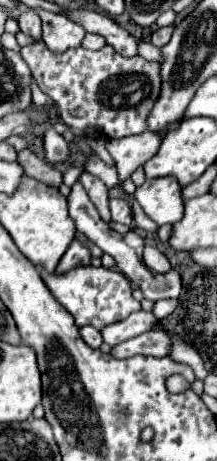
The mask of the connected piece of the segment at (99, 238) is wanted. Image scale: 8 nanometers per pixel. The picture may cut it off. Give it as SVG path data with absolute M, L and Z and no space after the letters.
M77 181L71 188L71 193L67 197L68 210L70 217L76 224L76 229L83 233L90 242L94 242L102 252L110 254L116 260L116 266L120 268L120 272L142 290L146 300L162 300L162 298L178 298L182 292L182 278L178 276L176 270L170 270L168 274L162 274L162 280L158 274L154 274L142 260L142 248L144 248L144 238L136 232L128 232L128 234L118 234L112 230L110 226L104 222L95 206L89 199L88 194L83 188L82 184Z

